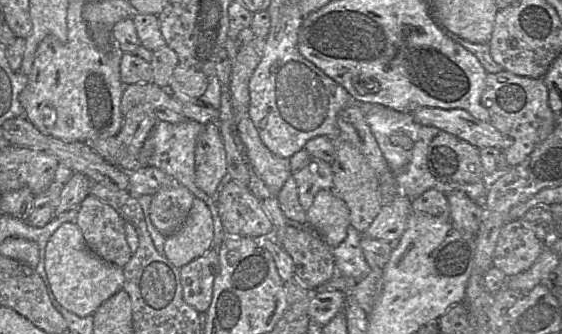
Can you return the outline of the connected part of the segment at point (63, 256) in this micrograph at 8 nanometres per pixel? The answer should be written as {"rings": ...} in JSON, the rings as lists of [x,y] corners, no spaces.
{"rings":[[[75,222],[62,224],[50,237],[44,252],[44,270],[57,302],[79,317],[92,316],[102,303],[122,290],[124,284],[123,269],[89,249]]]}

